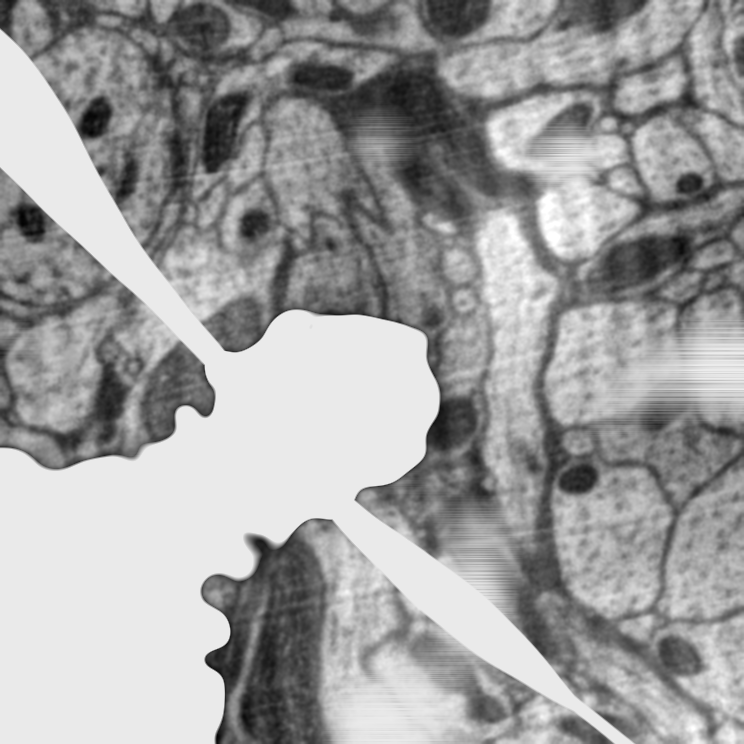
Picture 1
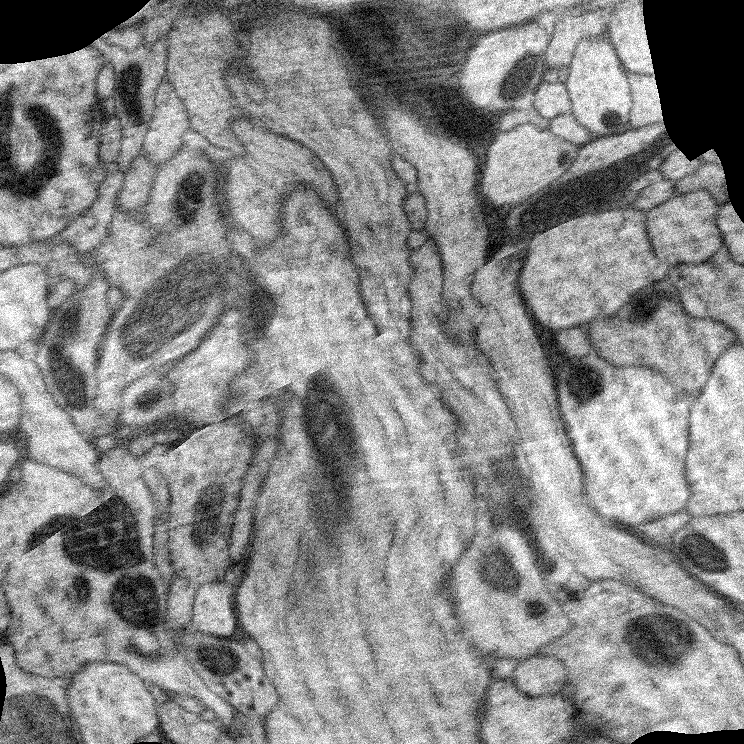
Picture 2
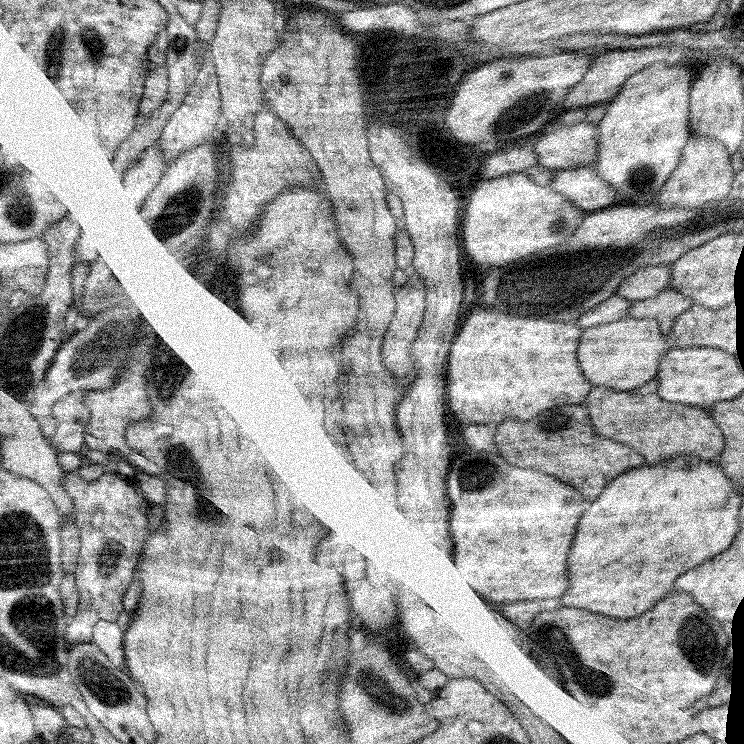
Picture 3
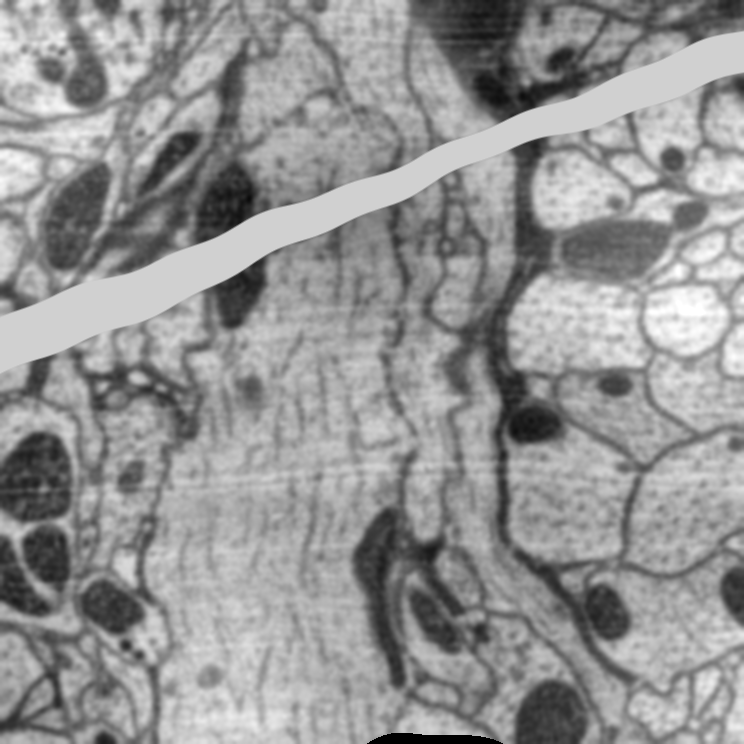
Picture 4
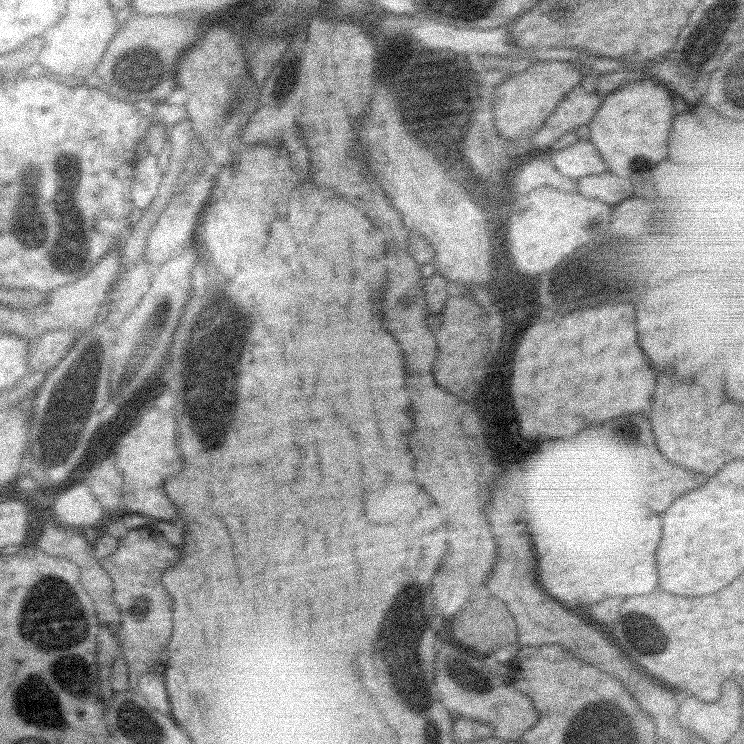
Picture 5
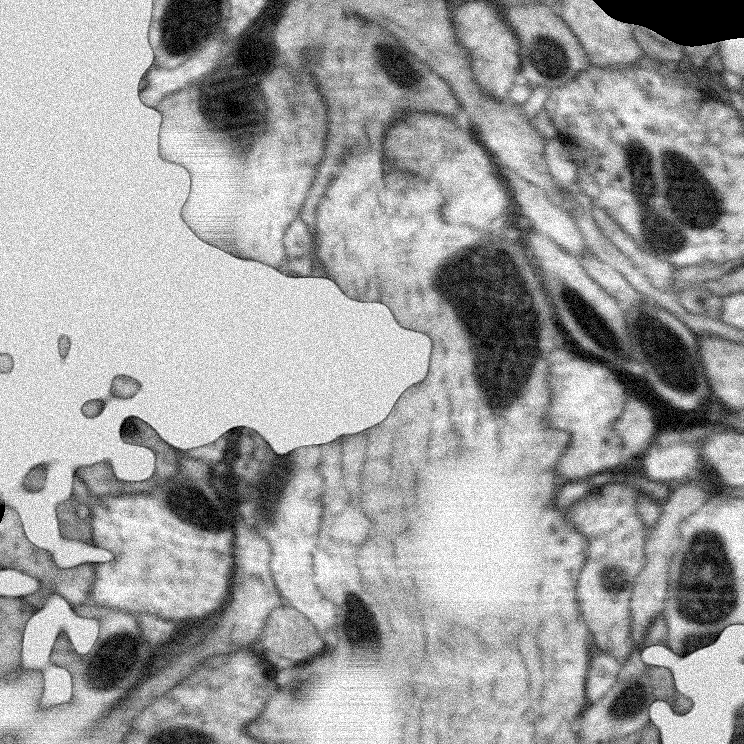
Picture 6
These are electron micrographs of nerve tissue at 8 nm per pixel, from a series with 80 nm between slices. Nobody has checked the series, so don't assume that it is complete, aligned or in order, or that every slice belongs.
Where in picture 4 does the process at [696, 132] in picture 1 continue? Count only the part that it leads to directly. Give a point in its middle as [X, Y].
[717, 174]

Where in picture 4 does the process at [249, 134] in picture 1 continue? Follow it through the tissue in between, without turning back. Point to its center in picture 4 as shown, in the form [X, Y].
[224, 45]

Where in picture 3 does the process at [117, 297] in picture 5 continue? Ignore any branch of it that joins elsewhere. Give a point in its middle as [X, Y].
[138, 183]

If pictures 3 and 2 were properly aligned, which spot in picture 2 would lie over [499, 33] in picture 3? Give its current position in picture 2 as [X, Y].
[494, 0]

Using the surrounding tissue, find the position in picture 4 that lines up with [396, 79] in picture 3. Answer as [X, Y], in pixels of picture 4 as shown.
[446, 13]

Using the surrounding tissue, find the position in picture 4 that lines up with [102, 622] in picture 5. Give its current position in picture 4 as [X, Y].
[84, 491]

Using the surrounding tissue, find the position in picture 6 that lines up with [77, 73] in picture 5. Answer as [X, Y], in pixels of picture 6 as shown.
[600, 59]

